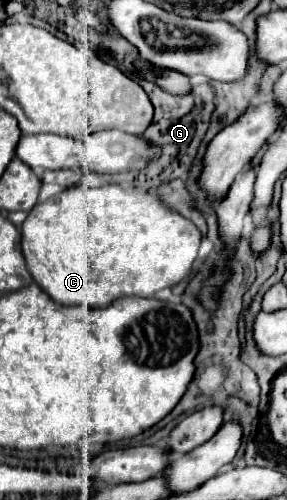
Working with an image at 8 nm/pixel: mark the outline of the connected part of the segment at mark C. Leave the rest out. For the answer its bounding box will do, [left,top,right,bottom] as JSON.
[21,184,201,308]

